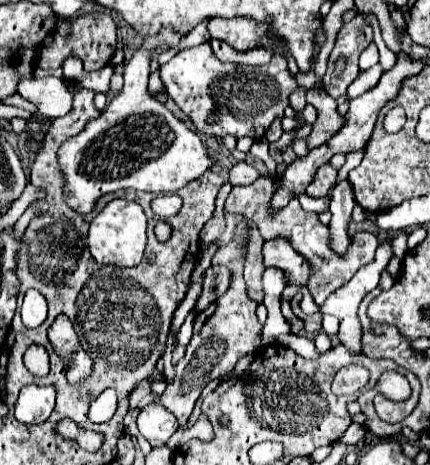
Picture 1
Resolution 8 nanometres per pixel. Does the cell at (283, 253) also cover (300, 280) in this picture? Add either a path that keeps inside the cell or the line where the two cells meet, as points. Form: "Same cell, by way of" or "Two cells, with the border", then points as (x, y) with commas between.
Same cell, by way of (295, 267)

